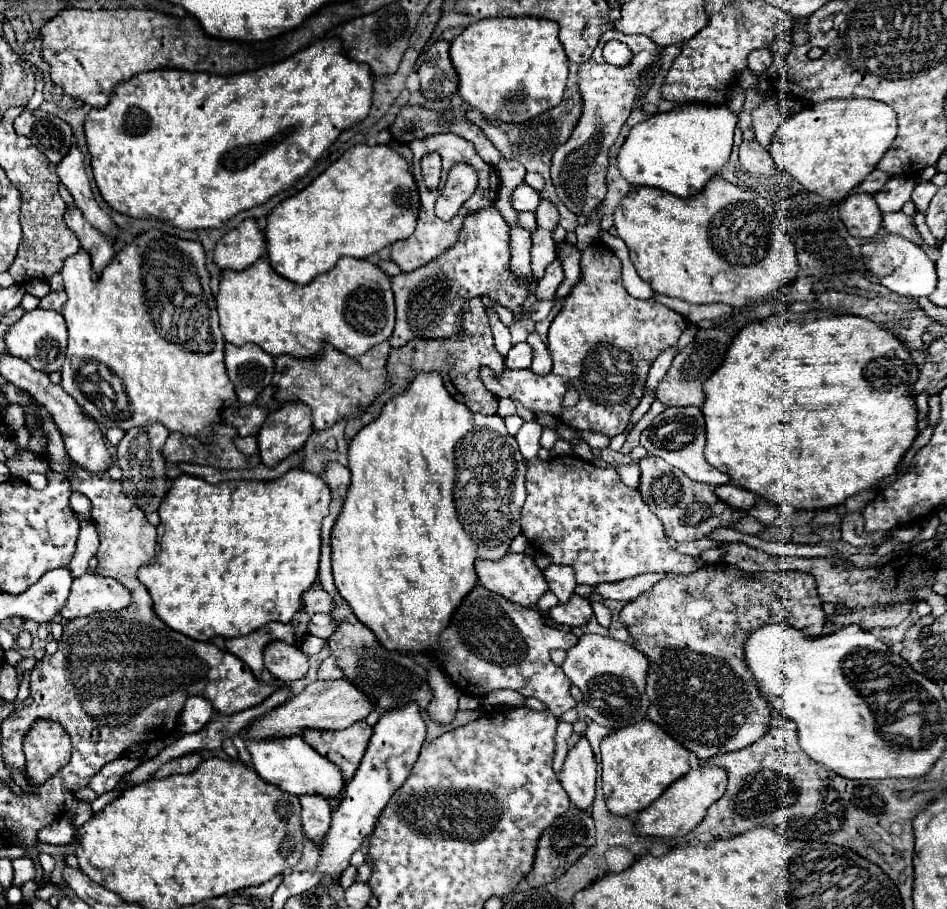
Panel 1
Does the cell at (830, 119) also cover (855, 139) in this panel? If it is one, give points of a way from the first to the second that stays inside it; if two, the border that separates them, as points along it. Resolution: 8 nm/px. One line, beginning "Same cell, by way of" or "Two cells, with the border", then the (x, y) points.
Same cell, by way of (842, 126)

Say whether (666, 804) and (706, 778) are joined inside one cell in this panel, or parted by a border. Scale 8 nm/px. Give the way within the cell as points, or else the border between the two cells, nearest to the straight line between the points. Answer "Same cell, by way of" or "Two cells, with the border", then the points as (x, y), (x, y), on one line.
Same cell, by way of (689, 792)

